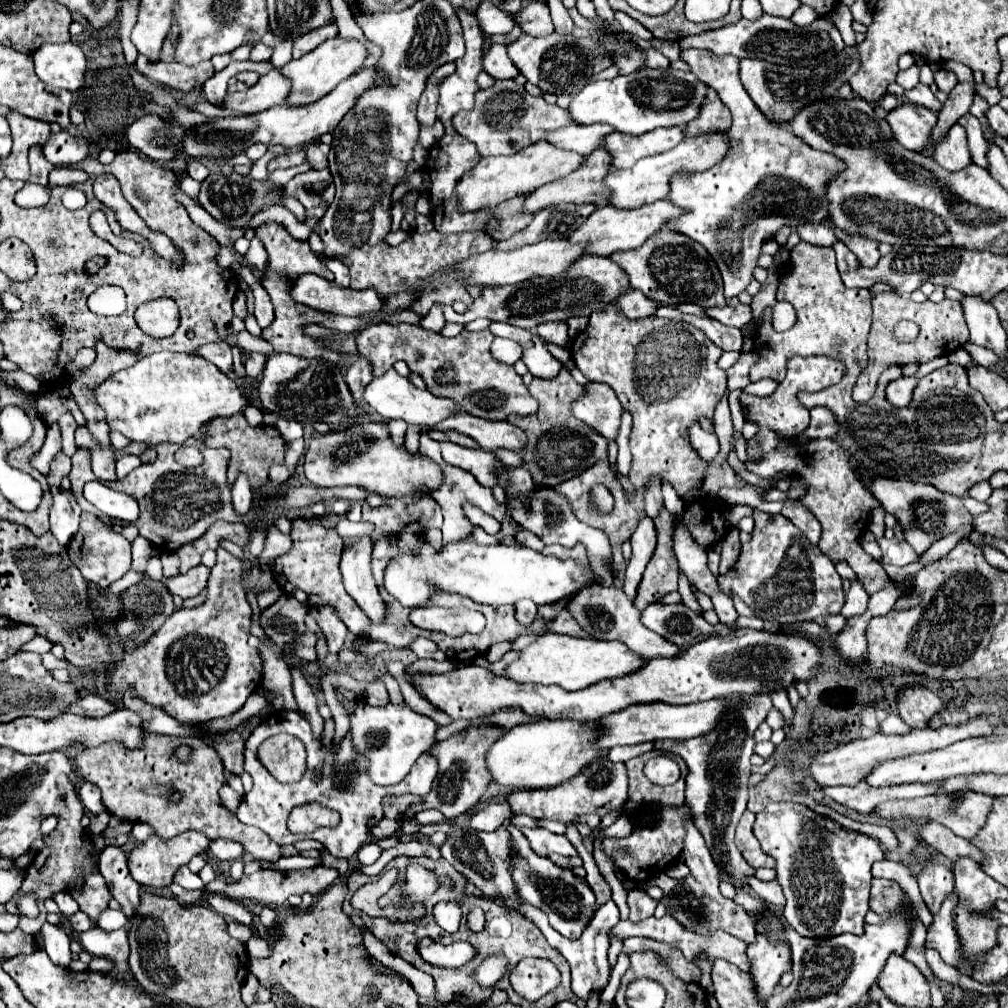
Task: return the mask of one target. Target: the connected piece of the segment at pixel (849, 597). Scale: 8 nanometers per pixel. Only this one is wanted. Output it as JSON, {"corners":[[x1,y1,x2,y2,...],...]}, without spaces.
{"corners":[[852,579,850,581,850,589,846,593,846,603,842,607,842,615,846,619,850,617,856,617,856,615,862,615,868,607,868,593,864,589,864,585,860,583,860,579]]}

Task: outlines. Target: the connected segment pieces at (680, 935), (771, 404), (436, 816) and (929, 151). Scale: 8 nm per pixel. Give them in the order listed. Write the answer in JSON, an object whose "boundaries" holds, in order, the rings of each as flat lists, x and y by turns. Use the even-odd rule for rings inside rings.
{"boundaries":[[[664,915,662,919,650,917,650,919,644,919,644,921,640,921,640,923,620,921,620,923,610,931,610,937,612,937,612,935,618,935,618,937,622,937,622,939,632,937,632,935,644,935,644,937,650,937,650,939,654,939,654,941,662,941,662,943,674,945,676,949,682,951,682,955,684,955,688,961,692,961,692,963,702,971,698,985,700,985,702,989,706,989,708,993,712,991,710,973,712,973,712,965,714,965,716,959,730,961,730,963,734,963,736,967,740,967,742,971,748,971,748,969,750,969,750,961,748,961,748,955,746,955,746,947,748,947,748,945,744,945,744,941,740,941,740,939,736,939,736,937,732,937,730,933,724,933,724,931,720,931,720,933,696,935,696,933,692,933,690,929,684,929,684,925,676,923,676,919,674,919,672,915]],[[792,357,788,361,786,379,778,385,778,389,772,395,758,397,742,392,740,396,742,412,746,420,754,421,756,425,766,425,778,435,782,435,784,439,794,439,800,437,810,423,810,411,804,405,800,405,796,395,800,391,812,393,820,389,824,389,820,387,820,357]],[[428,809,428,811,418,813,418,815,416,815,416,821,418,821,420,825,426,825,426,823,440,823,440,821,444,821,444,815,442,815,440,811,436,811,436,809]],[[958,83,952,93,948,95,948,101,942,105,940,113,938,113,938,123,930,133,930,141,928,145,920,151,920,155,932,157,936,145,946,137,948,129,964,115,968,113,970,105,972,105,972,97,974,97,974,89,968,83]]]}

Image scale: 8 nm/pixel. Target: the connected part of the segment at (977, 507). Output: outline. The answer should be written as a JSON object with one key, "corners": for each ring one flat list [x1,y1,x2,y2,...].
{"corners":[[964,495,964,497,962,497,962,503,964,503,964,507,966,507,972,515,979,515,989,509,985,502,976,501,976,499,968,497,968,495]]}

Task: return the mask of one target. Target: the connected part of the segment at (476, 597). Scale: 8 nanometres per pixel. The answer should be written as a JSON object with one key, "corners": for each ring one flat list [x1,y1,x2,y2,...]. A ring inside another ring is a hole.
{"corners":[[424,541,418,553,402,553,390,559,384,573,386,591,410,609,424,607,438,591,464,595,480,605,514,605,520,599,532,599,536,605,548,605,570,593,578,593,586,585,588,577,572,559,560,561,526,547,478,545,474,541,444,545,440,551]]}

